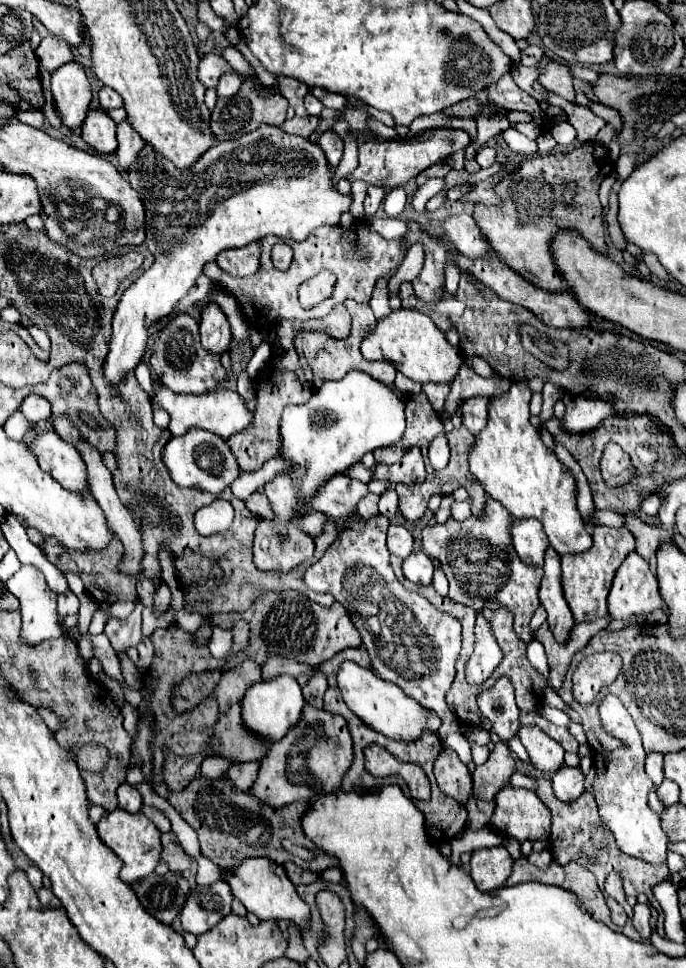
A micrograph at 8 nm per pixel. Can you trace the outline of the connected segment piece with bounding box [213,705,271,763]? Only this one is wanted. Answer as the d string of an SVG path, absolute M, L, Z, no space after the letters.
M233 705L227 713L223 713L215 725L217 739L213 741L213 749L227 759L239 761L261 761L271 745L271 741L261 739L251 733L245 725L241 725L241 705Z

